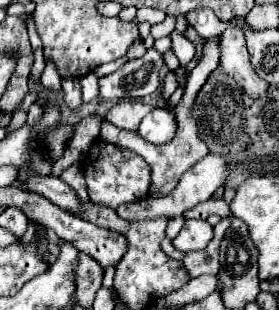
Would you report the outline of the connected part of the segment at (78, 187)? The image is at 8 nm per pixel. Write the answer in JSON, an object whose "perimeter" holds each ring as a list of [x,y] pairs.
{"perimeter":[[[71,165],[69,169],[65,169],[61,175],[59,175],[61,181],[65,181],[69,187],[73,187],[73,191],[77,191],[77,197],[81,199],[81,205],[89,203],[89,197],[87,197],[87,187],[85,187],[85,177],[83,177],[83,171],[79,165]]]}

